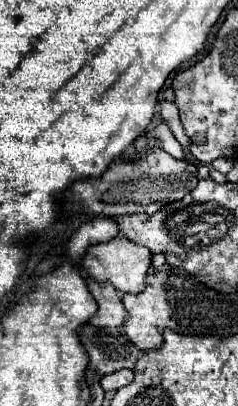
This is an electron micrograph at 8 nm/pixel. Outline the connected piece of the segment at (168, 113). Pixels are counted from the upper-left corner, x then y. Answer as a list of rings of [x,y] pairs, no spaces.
[[[163,101],[163,105],[161,105],[161,115],[163,115],[163,119],[165,121],[169,121],[169,127],[171,127],[171,131],[173,131],[173,135],[177,137],[177,141],[183,145],[183,147],[189,147],[189,137],[185,135],[185,129],[183,129],[183,125],[181,125],[181,121],[179,121],[179,115],[177,115],[177,105],[175,103],[167,103],[167,101]]]

